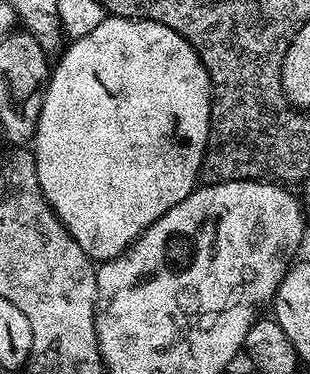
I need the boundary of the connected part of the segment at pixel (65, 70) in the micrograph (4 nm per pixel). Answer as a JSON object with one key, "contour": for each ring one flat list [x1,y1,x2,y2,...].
{"contour":[[106,16,92,32,67,43,68,51,60,58,60,63,51,67,48,84,44,88,42,112,38,116,34,153,36,155,36,171,40,192,50,204,50,208,58,216,58,220,78,240,78,248,86,252,93,263,109,262,128,246,158,216,170,212,174,204,186,200,192,191,197,189,200,165,204,159,204,149,208,143,208,123,212,120,212,77,206,72,198,52,174,28,166,24,152,22,148,18,118,18]]}

